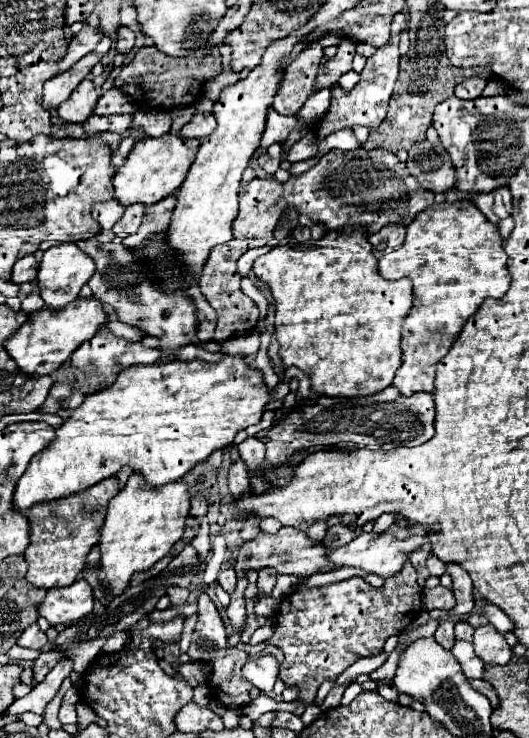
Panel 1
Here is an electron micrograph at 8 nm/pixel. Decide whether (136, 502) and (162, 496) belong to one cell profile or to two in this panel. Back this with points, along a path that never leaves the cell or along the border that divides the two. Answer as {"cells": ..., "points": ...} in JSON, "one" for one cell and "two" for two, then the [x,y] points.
{"cells":"one","points":[[143,507]]}

